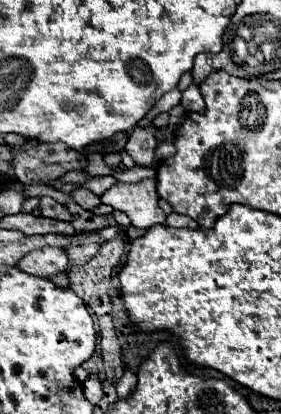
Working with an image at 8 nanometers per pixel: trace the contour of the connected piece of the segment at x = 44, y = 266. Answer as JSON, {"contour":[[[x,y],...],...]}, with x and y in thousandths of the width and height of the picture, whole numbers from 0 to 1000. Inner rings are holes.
{"contour":[[[153,597],[139,606],[96,611],[60,645],[82,659],[125,669],[181,669],[196,659],[224,659],[238,650],[238,611],[210,597]]]}

